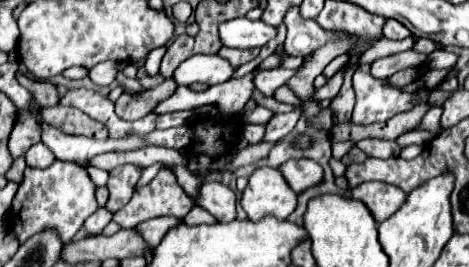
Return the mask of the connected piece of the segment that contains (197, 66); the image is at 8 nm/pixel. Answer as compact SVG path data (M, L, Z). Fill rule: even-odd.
M197 54L187 58L175 70L175 82L179 86L189 86L193 82L205 84L221 84L233 76L235 68L217 54Z

